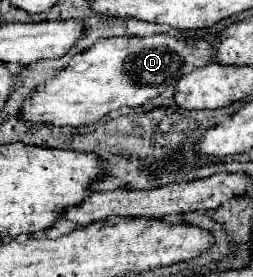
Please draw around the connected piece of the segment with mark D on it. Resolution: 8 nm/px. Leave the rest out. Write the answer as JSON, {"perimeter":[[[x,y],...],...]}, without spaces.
{"perimeter":[[[155,34],[149,38],[107,38],[99,40],[93,48],[77,54],[71,58],[69,66],[55,74],[45,86],[41,86],[29,100],[25,100],[23,118],[31,122],[45,122],[57,126],[89,126],[99,122],[109,112],[121,106],[143,106],[151,98],[163,94],[167,88],[175,86],[179,78],[189,74],[199,66],[207,66],[215,60],[215,50],[207,40],[187,40],[187,38],[173,38],[167,34]]]}

